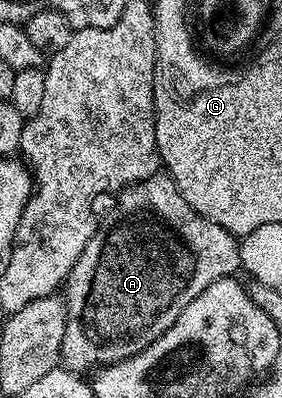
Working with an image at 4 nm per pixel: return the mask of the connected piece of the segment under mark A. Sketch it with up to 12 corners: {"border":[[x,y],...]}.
{"border":[[166,171],[124,188],[65,281],[59,355],[133,358],[240,241]]}

